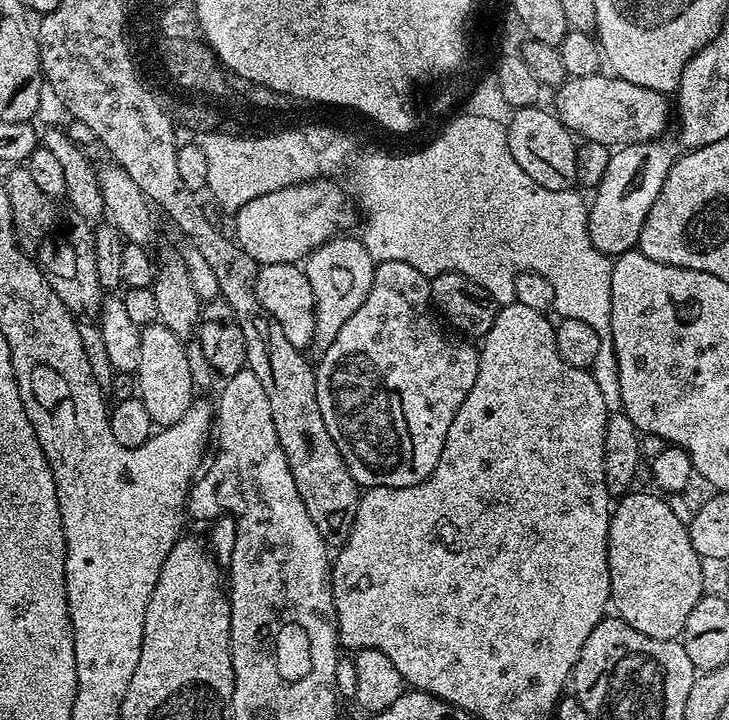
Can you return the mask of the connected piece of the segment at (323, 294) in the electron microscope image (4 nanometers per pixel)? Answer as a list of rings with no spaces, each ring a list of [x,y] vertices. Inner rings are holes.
[[[341,234],[327,240],[322,246],[318,246],[303,261],[302,267],[306,278],[310,282],[310,290],[314,290],[314,302],[316,303],[316,325],[314,326],[314,338],[312,344],[317,349],[329,348],[338,338],[338,330],[346,326],[354,310],[366,302],[366,294],[370,294],[370,286],[374,282],[374,270],[376,264],[370,258],[363,239],[356,240],[352,234]]]

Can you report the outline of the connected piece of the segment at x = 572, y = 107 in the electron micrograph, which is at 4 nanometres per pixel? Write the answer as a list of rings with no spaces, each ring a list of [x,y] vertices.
[[[615,74],[604,75],[573,76],[558,88],[554,111],[569,132],[581,141],[623,146],[656,140],[669,131],[670,100],[665,93],[634,86],[634,82],[626,82]]]

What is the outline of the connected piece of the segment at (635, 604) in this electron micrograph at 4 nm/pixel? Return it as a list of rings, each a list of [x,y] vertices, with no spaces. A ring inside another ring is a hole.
[[[629,491],[611,509],[608,521],[610,600],[620,619],[634,626],[634,630],[650,638],[674,640],[683,633],[690,610],[705,595],[705,565],[690,542],[688,524],[674,514],[671,503],[663,495],[652,492]]]

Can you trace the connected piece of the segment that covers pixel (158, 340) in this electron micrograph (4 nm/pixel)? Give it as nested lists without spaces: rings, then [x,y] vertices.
[[[159,322],[148,324],[140,329],[140,345],[142,359],[135,375],[136,387],[140,400],[150,413],[153,425],[171,429],[174,422],[178,422],[190,410],[194,399],[192,387],[194,381],[190,374],[188,349],[185,341],[175,336],[164,324]]]

